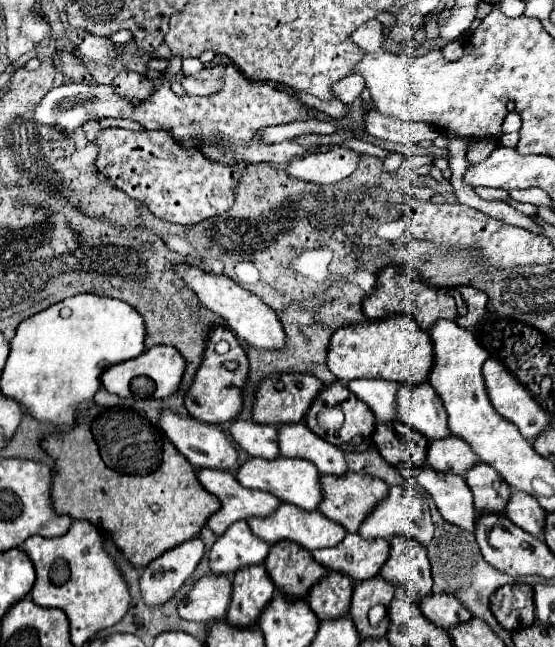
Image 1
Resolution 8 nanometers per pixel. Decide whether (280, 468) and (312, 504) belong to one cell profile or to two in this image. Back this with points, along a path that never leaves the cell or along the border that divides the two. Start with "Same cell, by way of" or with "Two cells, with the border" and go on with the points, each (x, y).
Same cell, by way of (295, 483)

